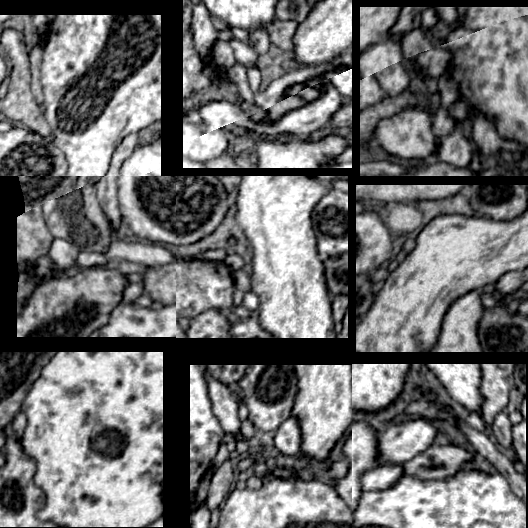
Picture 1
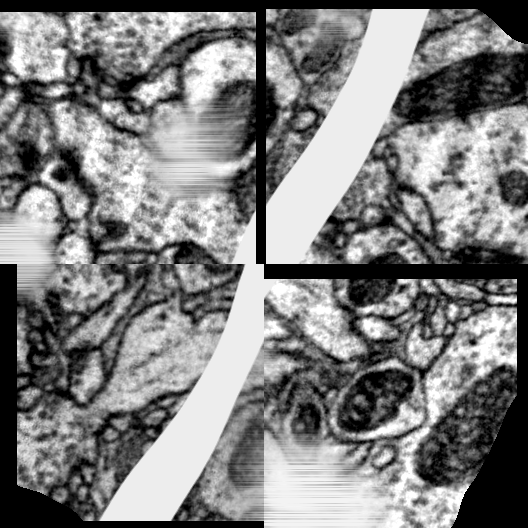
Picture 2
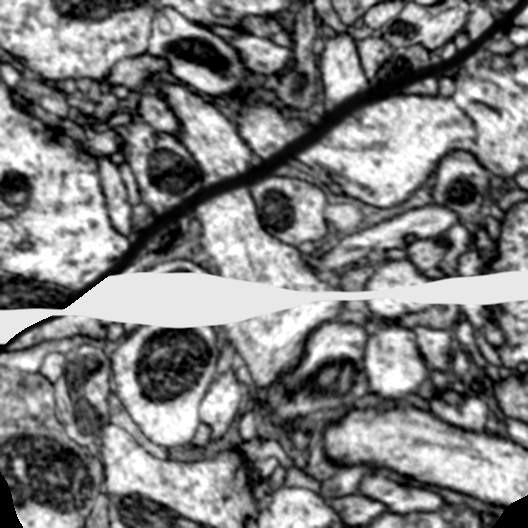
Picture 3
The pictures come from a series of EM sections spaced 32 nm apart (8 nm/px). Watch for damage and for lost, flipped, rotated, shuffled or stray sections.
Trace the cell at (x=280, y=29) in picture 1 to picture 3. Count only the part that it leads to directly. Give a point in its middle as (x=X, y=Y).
(x=319, y=465)

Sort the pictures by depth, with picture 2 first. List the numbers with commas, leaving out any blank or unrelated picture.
2, 3, 1

